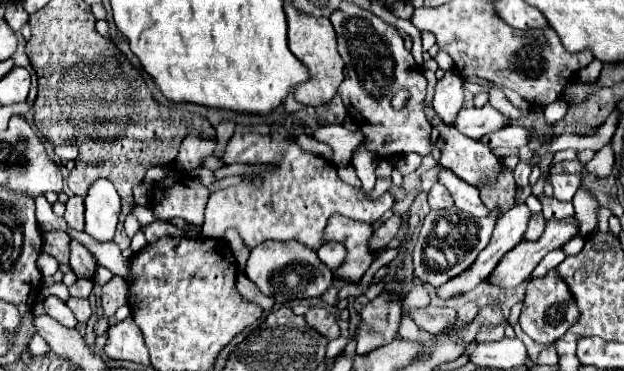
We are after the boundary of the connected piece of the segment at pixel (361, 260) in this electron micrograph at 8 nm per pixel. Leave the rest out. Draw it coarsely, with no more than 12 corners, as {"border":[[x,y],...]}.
{"border":[[329,218],[324,242],[343,242],[335,278],[357,284],[373,262],[371,224]]}

